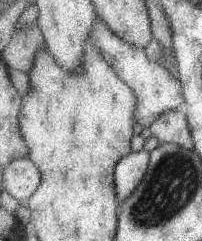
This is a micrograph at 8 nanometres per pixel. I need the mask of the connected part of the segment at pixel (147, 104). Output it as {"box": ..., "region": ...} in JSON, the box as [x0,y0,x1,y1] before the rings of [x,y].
{"box":[90,20,185,127],"region":[[[103,20],[95,22],[94,28],[90,33],[91,39],[103,53],[103,56],[114,66],[115,72],[134,90],[138,98],[136,108],[136,119],[143,127],[149,127],[161,115],[169,111],[185,108],[185,97],[183,94],[182,82],[168,64],[149,60],[147,52],[143,47],[135,47],[131,43],[125,42],[115,34]]]}

